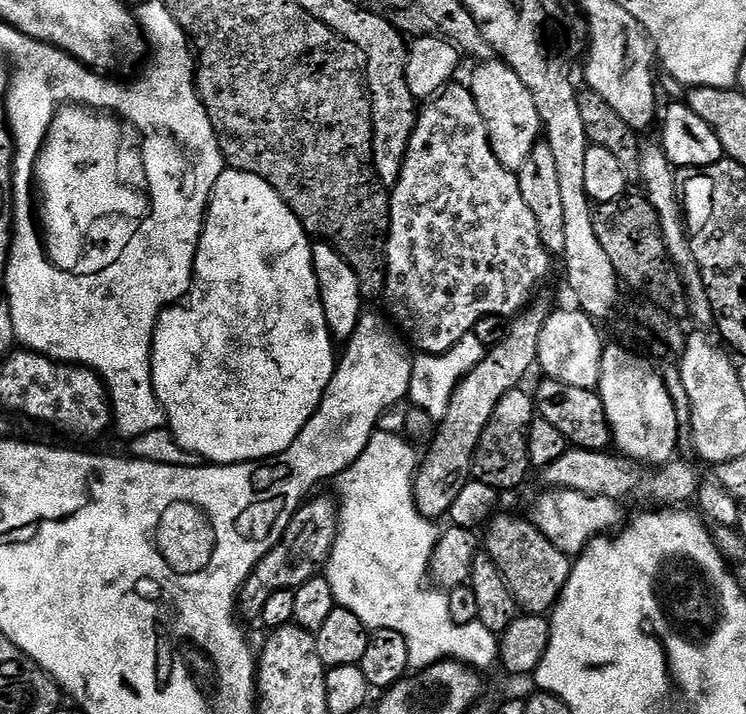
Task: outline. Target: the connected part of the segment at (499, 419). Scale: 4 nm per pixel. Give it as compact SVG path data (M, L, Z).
M523 387L511 388L494 406L494 414L490 414L490 422L486 422L486 430L482 430L482 438L476 447L472 459L472 480L507 494L516 488L530 473L528 462L528 435L532 421L538 413L531 395L524 393Z

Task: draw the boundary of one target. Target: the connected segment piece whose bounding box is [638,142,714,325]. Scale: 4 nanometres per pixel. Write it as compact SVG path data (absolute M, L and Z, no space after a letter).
M645 143L641 147L638 176L639 179L644 179L642 192L650 202L650 206L658 214L658 222L662 226L662 238L666 242L668 259L672 261L672 267L679 272L681 280L684 281L684 293L688 295L687 315L689 317L693 316L700 324L711 325L714 320L712 303L706 294L706 286L698 262L694 258L694 250L690 250L688 229L682 211L682 196L678 191L678 176L676 180L676 175L678 175L677 169L668 161L664 149L660 147L659 143Z

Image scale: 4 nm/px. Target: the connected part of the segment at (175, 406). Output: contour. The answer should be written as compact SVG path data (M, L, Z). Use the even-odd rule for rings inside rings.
M228 168L221 174L212 191L208 217L204 219L204 229L198 242L192 289L182 303L164 309L152 335L152 381L160 405L164 407L167 427L176 444L199 456L201 461L210 464L245 464L248 460L268 460L282 454L282 450L286 450L286 446L290 446L294 438L302 434L302 426L306 426L306 422L310 422L310 418L318 410L332 376L336 373L338 348L335 348L337 345L322 310L320 287L312 261L313 247L313 241L304 231L304 223L292 213L290 206L286 206L286 202L272 189L270 182L258 178L258 174L240 172L236 168Z

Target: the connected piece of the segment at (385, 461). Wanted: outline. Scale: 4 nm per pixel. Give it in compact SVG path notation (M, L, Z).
M399 431L396 432L373 432L370 442L366 442L366 450L362 450L359 458L334 481L338 515L336 541L326 569L330 590L334 590L337 605L350 610L350 614L358 614L369 629L398 630L398 634L406 638L406 646L410 646L410 665L413 669L423 670L440 660L456 660L473 670L485 670L497 663L500 654L497 633L486 630L486 626L478 622L454 622L454 618L450 618L448 592L430 586L428 567L438 539L438 528L420 513L414 498L417 449Z

